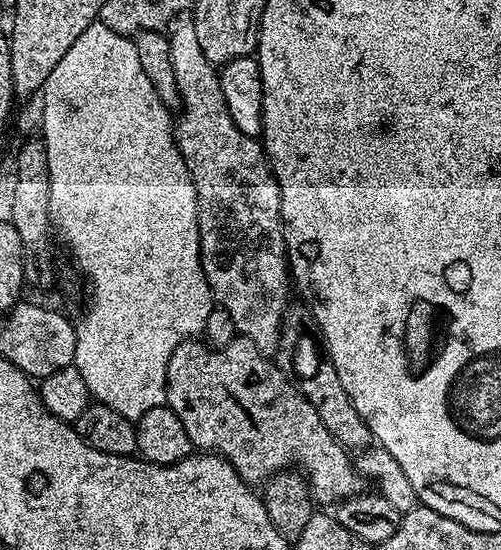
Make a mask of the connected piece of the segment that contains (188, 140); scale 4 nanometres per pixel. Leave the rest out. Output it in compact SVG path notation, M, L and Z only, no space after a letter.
M192 17L178 18L167 37L180 94L181 115L175 118L175 137L197 193L203 272L214 303L235 320L238 335L272 355L279 344L285 309L291 305L291 271L285 252L279 184L264 145L243 136L231 120L218 67L203 56Z

